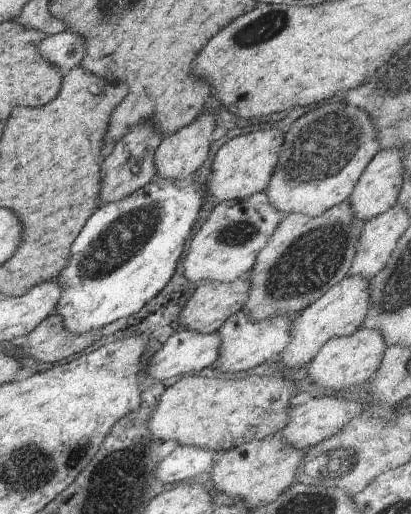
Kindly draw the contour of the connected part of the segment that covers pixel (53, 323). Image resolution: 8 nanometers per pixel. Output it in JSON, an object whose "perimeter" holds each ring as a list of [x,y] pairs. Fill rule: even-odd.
{"perimeter":[[[55,313],[47,317],[45,321],[41,321],[31,333],[27,334],[25,341],[21,343],[21,351],[24,355],[33,357],[35,361],[57,363],[61,359],[73,357],[84,351],[101,337],[103,337],[103,328],[83,333],[83,335],[69,333],[63,327],[61,315]]]}

